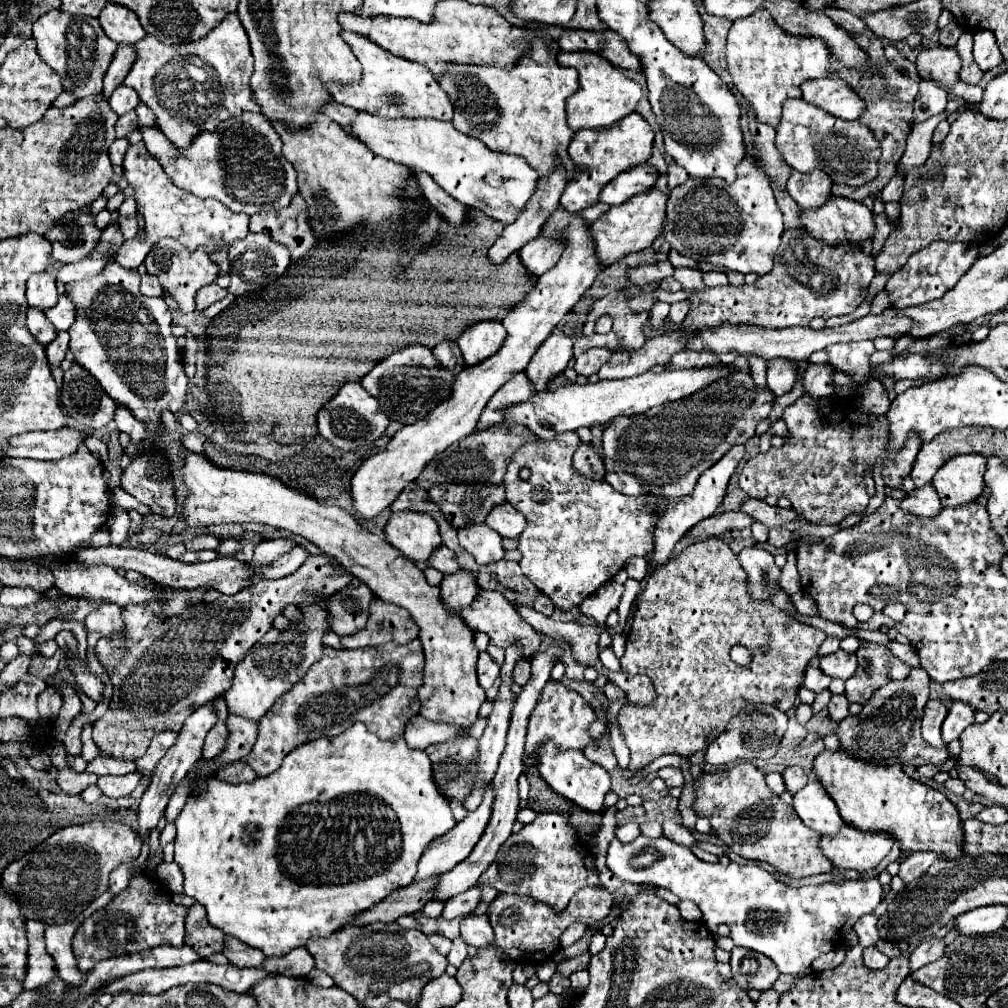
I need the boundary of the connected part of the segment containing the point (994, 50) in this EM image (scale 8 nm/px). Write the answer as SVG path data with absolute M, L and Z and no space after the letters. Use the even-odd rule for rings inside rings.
M980 29L974 35L974 59L976 59L976 63L980 65L982 71L994 69L1004 61L1000 51L998 51L998 45L996 45L996 39L994 39L992 31Z

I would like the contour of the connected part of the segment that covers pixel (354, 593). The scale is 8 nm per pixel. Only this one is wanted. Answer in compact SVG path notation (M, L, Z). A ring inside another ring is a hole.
M360 583L358 587L348 585L342 591L334 593L332 599L324 603L328 611L330 629L340 637L364 629L364 623L368 619L368 605L372 597L374 593L364 583Z

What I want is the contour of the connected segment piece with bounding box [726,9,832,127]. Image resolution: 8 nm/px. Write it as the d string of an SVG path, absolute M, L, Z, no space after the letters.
M756 11L748 19L738 19L728 31L728 71L732 75L734 89L750 103L756 121L778 127L782 117L782 103L792 97L802 97L800 85L808 79L830 77L828 49L822 39L796 39L784 35L776 27L768 11Z

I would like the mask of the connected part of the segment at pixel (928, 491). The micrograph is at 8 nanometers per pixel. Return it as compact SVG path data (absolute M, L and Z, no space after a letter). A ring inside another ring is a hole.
M932 485L922 487L922 489L914 489L906 499L900 501L900 509L918 517L936 517L938 511L942 509L940 499L934 491Z

